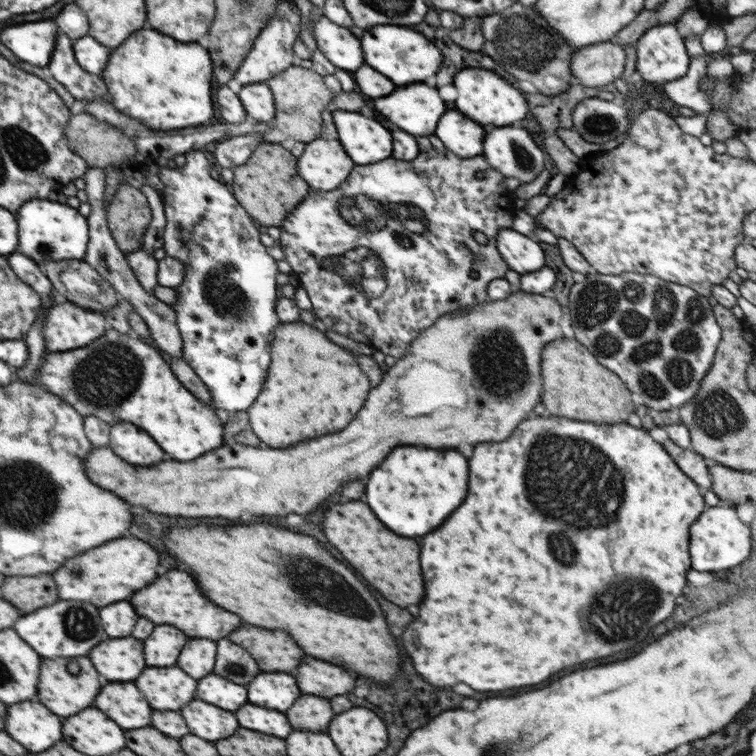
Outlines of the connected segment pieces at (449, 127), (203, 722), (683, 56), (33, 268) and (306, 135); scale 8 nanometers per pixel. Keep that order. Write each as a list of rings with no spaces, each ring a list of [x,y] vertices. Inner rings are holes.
[[[458,110],[446,112],[446,114],[442,116],[442,120],[438,122],[438,128],[436,128],[436,136],[446,144],[445,148],[452,150],[454,154],[462,158],[470,158],[483,154],[482,140],[484,140],[484,134],[486,134],[486,130],[484,130],[480,124],[476,124],[476,122],[470,120],[470,118],[466,118],[466,116],[464,116],[462,112],[458,112]]]
[[[192,700],[180,710],[180,714],[184,716],[190,732],[208,742],[222,740],[234,734],[234,730],[238,728],[234,714],[220,710],[216,706],[210,706],[208,702],[202,702],[202,700]]]
[[[675,24],[648,29],[634,48],[637,55],[636,76],[649,81],[651,87],[657,84],[666,86],[687,73],[691,57]]]
[[[12,252],[6,257],[9,260],[9,265],[13,267],[14,273],[22,281],[29,283],[39,295],[46,296],[54,290],[53,284],[48,280],[44,269],[40,268],[40,265],[32,260],[32,258],[25,256],[24,253],[18,252]]]
[[[296,63],[265,81],[273,92],[275,118],[273,126],[264,134],[264,140],[268,140],[268,143],[281,143],[284,140],[309,142],[317,137],[323,126],[322,112],[334,98],[322,77],[311,68]]]

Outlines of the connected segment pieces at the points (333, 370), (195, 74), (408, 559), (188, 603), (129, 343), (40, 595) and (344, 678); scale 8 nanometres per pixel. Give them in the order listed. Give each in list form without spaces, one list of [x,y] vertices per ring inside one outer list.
[[[301,320],[281,322],[272,342],[272,366],[266,384],[248,410],[250,426],[268,446],[286,448],[304,438],[346,428],[362,408],[368,392],[368,378],[346,348],[334,344],[320,330]]]
[[[138,30],[130,35],[122,45],[112,50],[100,76],[106,83],[110,102],[116,110],[129,118],[140,120],[142,125],[154,130],[172,130],[172,128],[198,127],[209,124],[213,118],[212,101],[213,62],[206,48],[197,42],[176,42],[174,38],[160,34],[156,30]]]
[[[364,502],[332,504],[324,516],[324,532],[330,544],[356,568],[386,600],[408,606],[418,604],[424,596],[424,580],[420,574],[420,546],[410,538],[392,534]]]
[[[170,570],[166,574],[160,574],[150,586],[136,590],[134,596],[130,598],[130,602],[132,602],[138,616],[144,616],[154,624],[176,626],[178,630],[182,630],[190,638],[220,640],[240,626],[240,618],[236,618],[234,614],[208,602],[200,594],[194,578],[186,572],[180,572],[180,570]]]
[[[114,328],[84,348],[58,353],[48,352],[40,362],[36,379],[46,390],[61,395],[83,416],[94,415],[111,425],[126,418],[128,422],[144,428],[152,438],[158,440],[160,448],[174,460],[186,462],[198,458],[214,448],[220,448],[224,442],[222,438],[224,428],[222,420],[216,416],[216,410],[200,402],[188,388],[184,388],[180,380],[174,376],[174,370],[170,368],[166,355],[150,341],[126,336]]]
[[[40,574],[40,576],[10,576],[6,578],[6,594],[2,598],[10,598],[18,610],[34,612],[36,608],[50,606],[58,600],[56,584],[52,576]]]
[[[312,656],[302,658],[296,670],[296,682],[304,694],[314,694],[320,698],[346,694],[354,688],[354,678],[344,668],[316,660]]]

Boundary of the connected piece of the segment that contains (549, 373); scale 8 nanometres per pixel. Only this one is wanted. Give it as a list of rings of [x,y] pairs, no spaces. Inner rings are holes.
[[[562,337],[562,340],[550,342],[542,350],[542,404],[554,416],[574,418],[582,422],[602,422],[616,424],[626,422],[630,412],[634,412],[630,390],[606,370],[598,360],[584,348],[578,340]]]

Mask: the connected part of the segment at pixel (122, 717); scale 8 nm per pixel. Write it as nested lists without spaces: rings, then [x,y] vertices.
[[[134,682],[106,684],[106,690],[98,694],[98,710],[106,710],[106,714],[110,714],[110,718],[114,718],[114,722],[118,722],[124,730],[148,726],[152,714],[152,708],[144,702],[142,692],[138,696]]]

